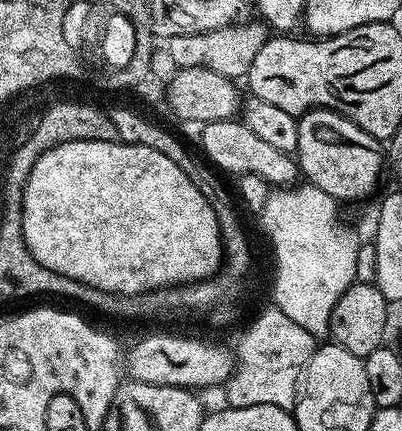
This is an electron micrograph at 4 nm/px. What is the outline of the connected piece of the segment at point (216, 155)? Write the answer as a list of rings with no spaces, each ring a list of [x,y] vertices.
[[[236,118],[224,119],[206,123],[200,131],[201,147],[206,155],[204,158],[214,168],[222,172],[230,171],[233,177],[254,175],[265,179],[270,185],[293,185],[298,182],[299,168],[296,158],[288,151],[275,149],[275,145],[263,141],[263,137],[257,137],[245,122],[238,121]]]

